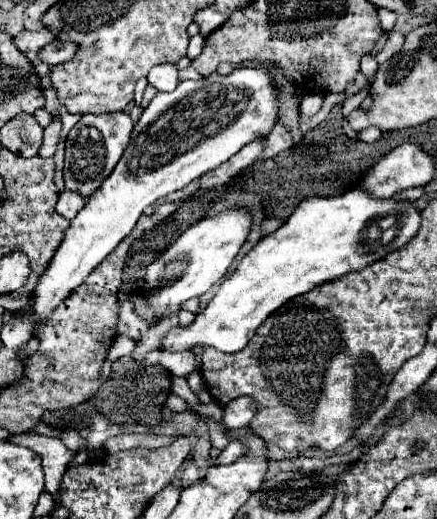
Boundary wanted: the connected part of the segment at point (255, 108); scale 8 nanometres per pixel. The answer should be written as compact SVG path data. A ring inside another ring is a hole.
M237 68L229 76L213 72L197 82L179 82L173 92L157 92L135 124L119 164L71 220L55 260L39 278L33 290L37 320L47 318L73 288L83 284L87 274L129 236L147 206L217 168L251 140L267 136L275 126L277 108L275 82L261 68Z

